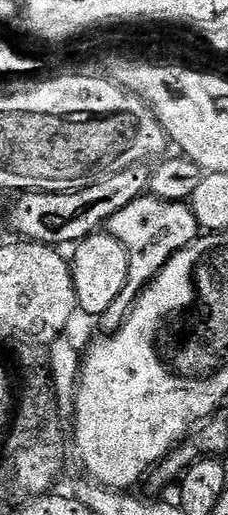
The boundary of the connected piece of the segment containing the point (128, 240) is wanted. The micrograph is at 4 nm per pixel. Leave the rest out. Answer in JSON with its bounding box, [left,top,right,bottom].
[100,194,200,334]

